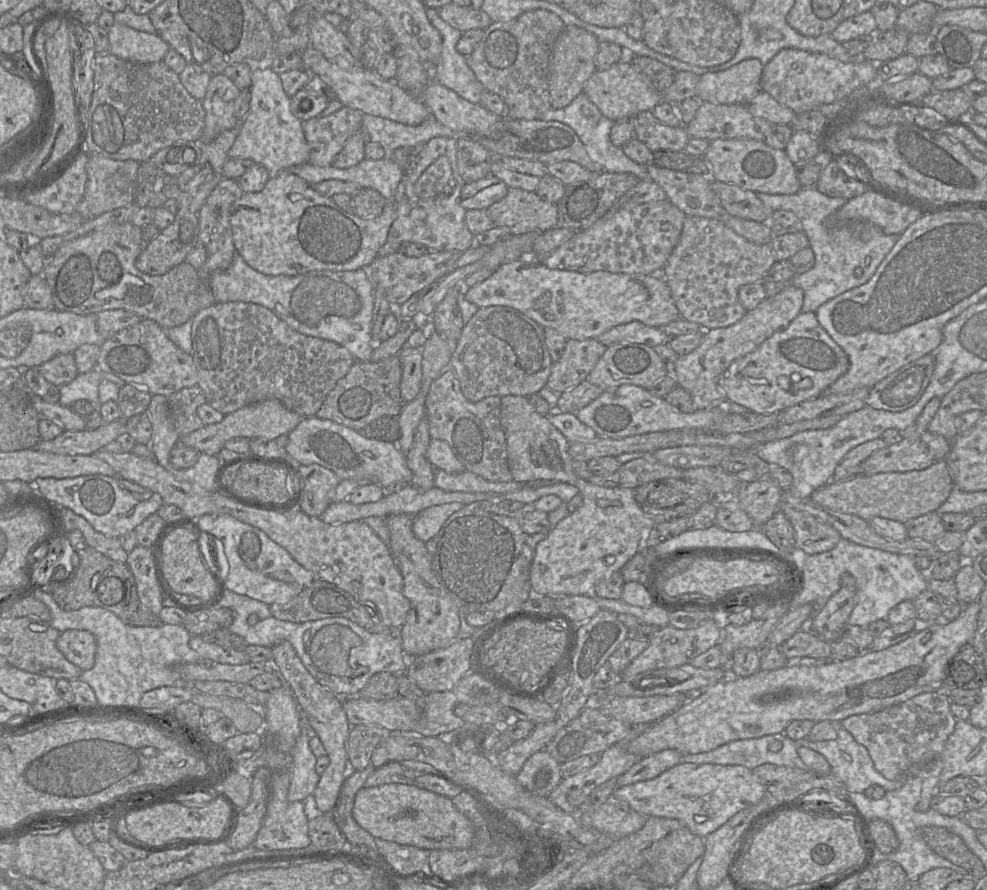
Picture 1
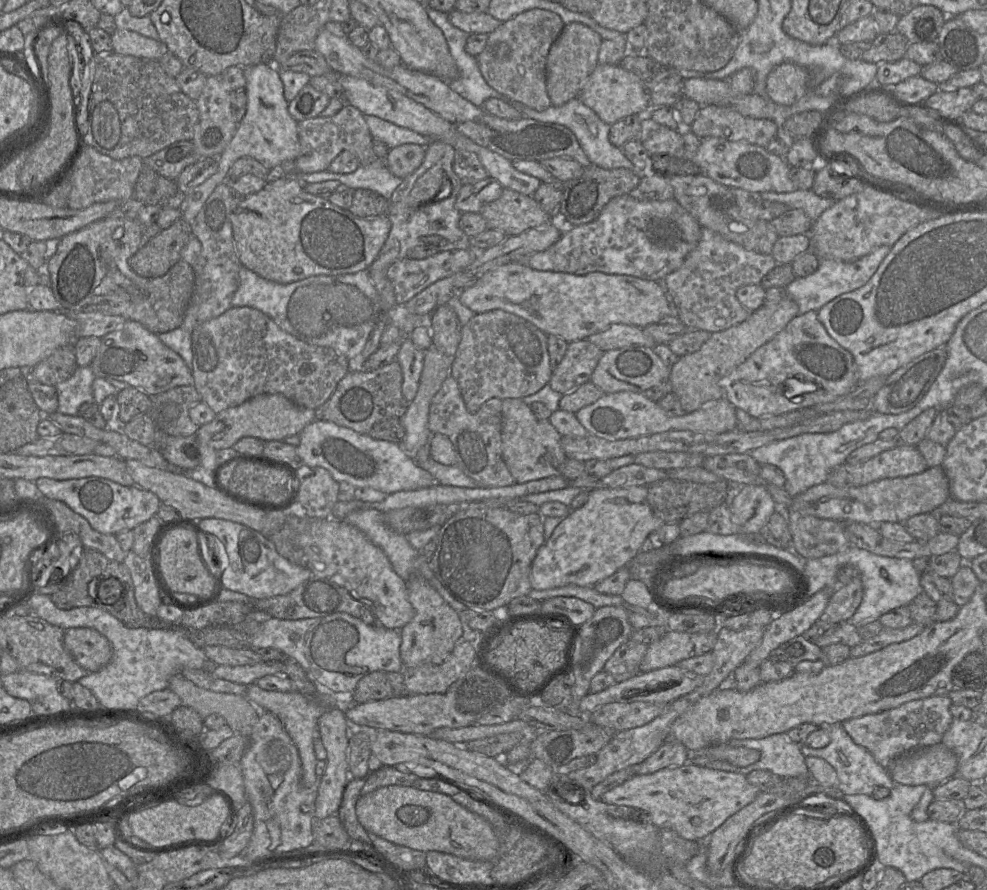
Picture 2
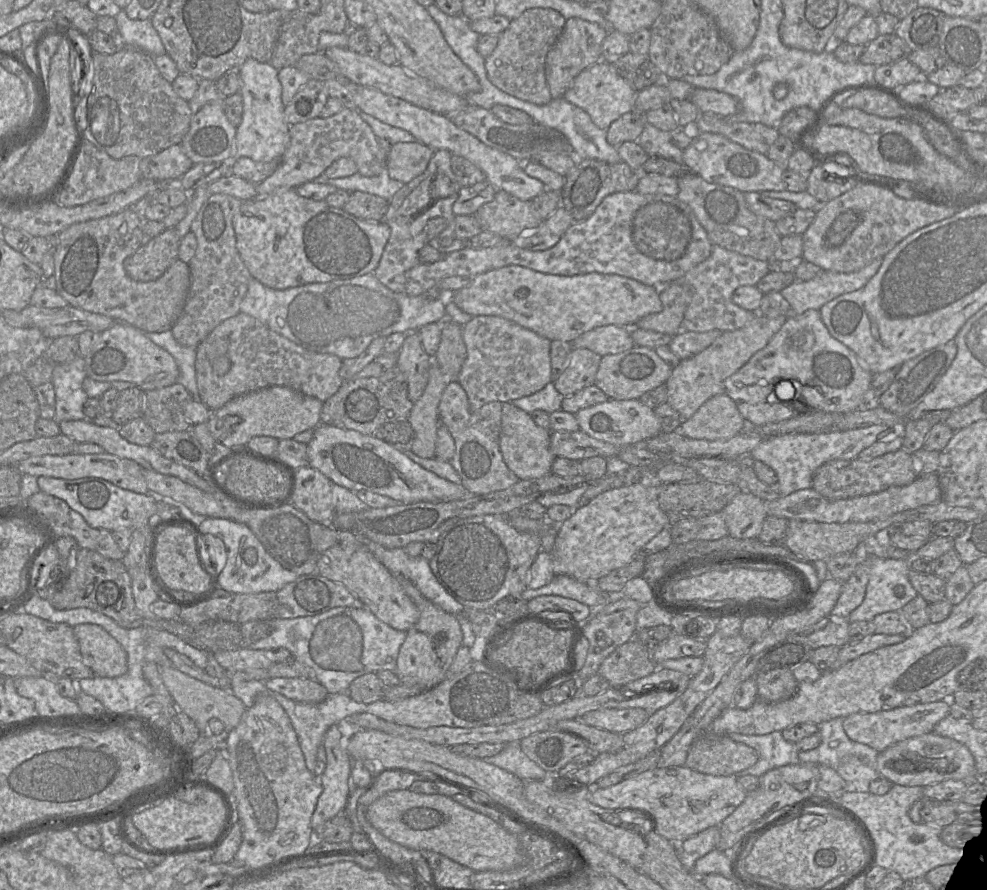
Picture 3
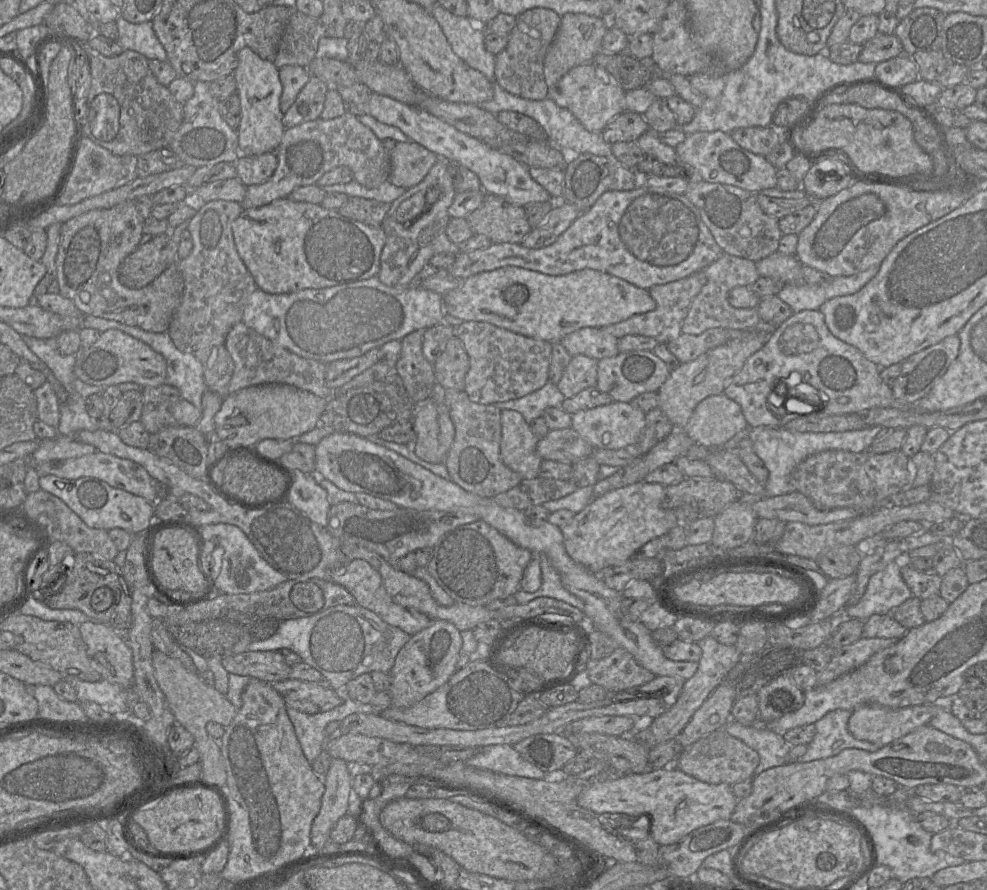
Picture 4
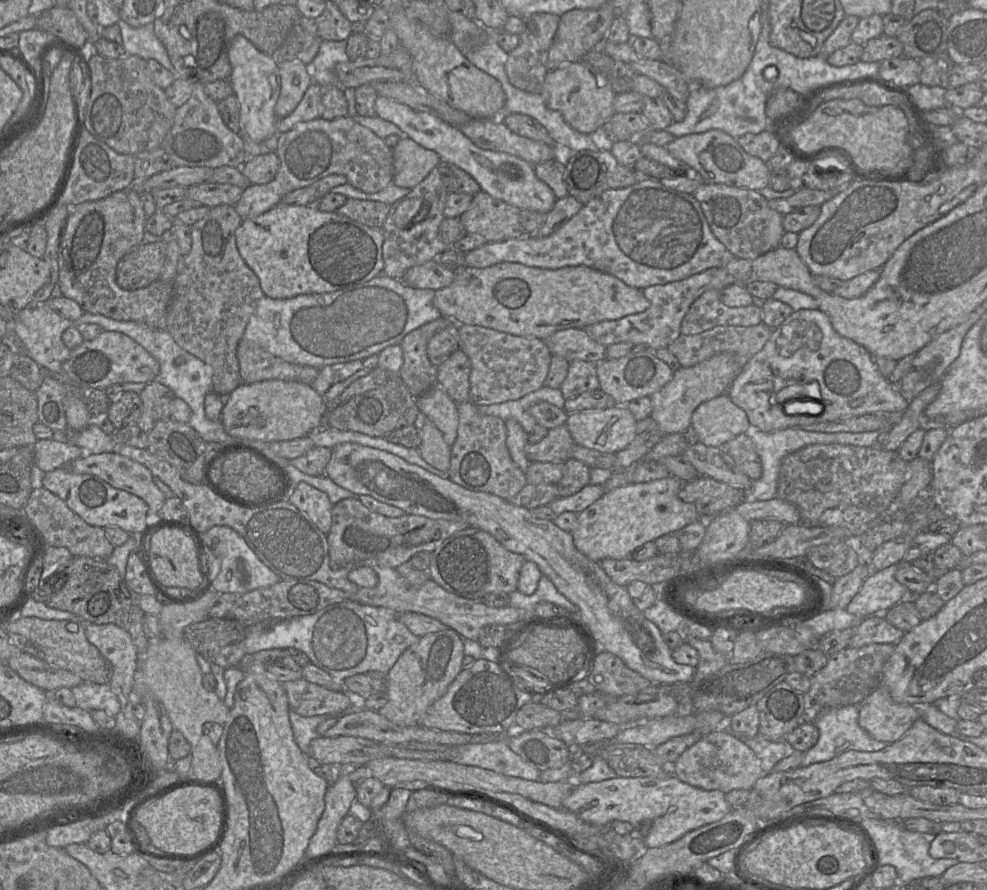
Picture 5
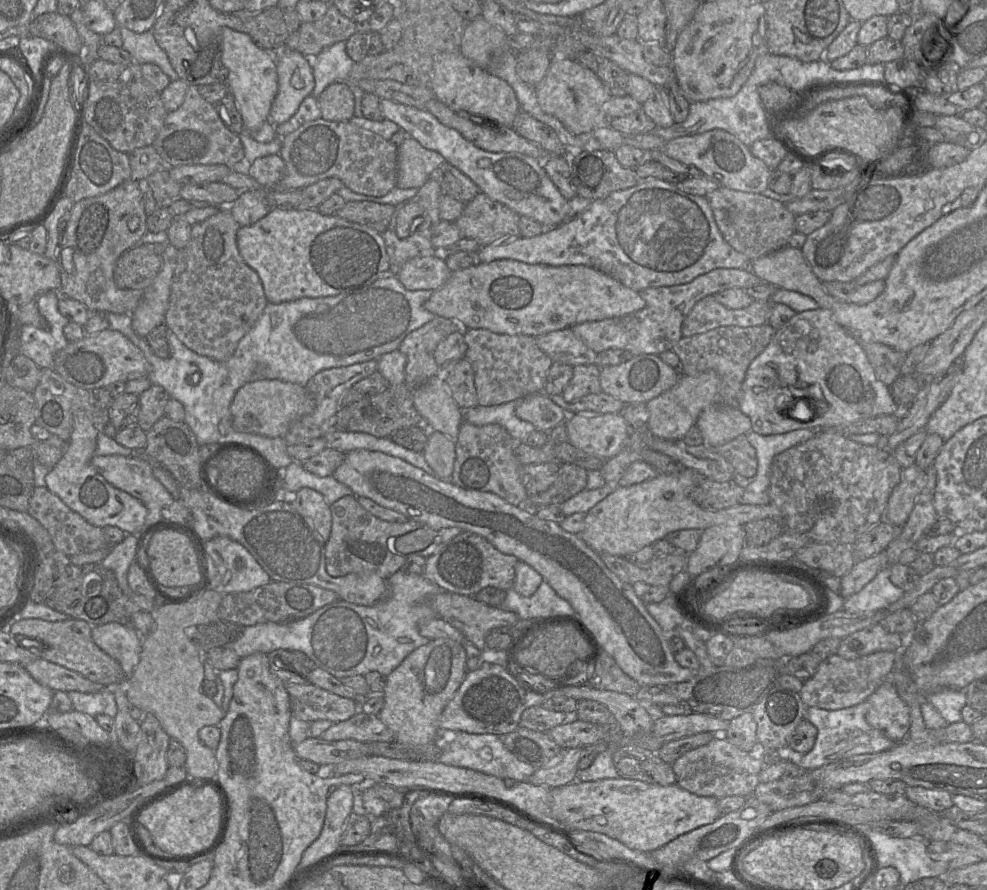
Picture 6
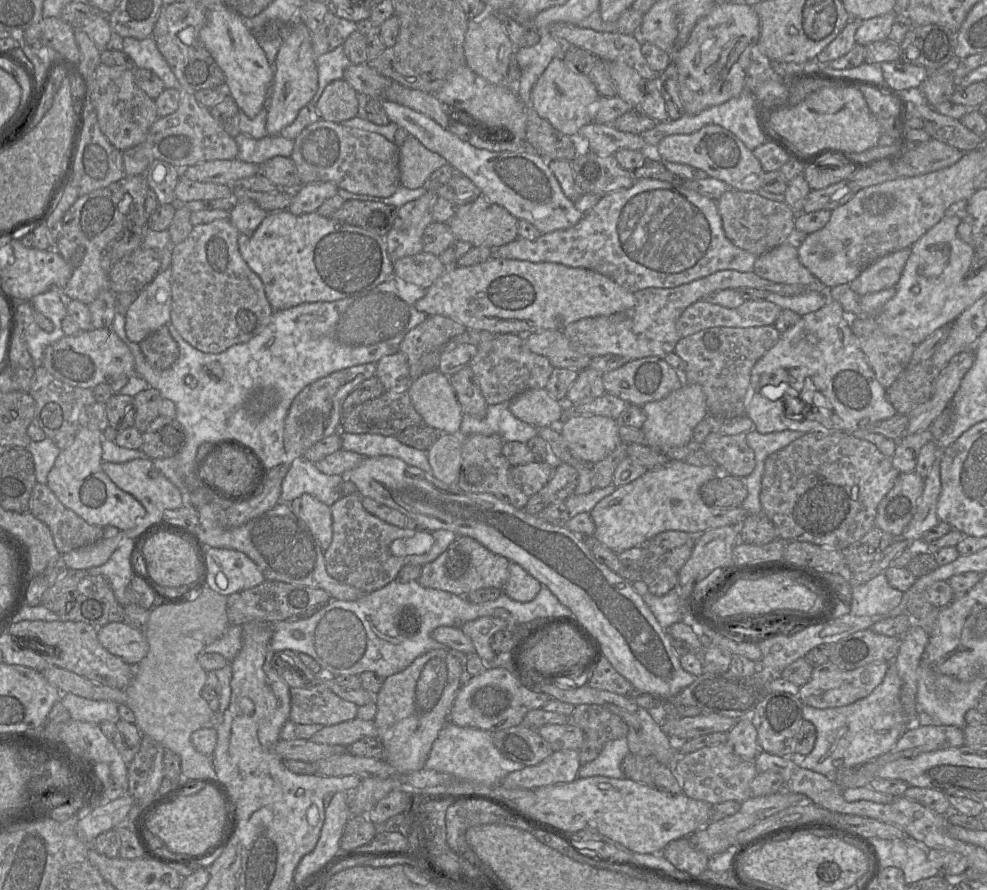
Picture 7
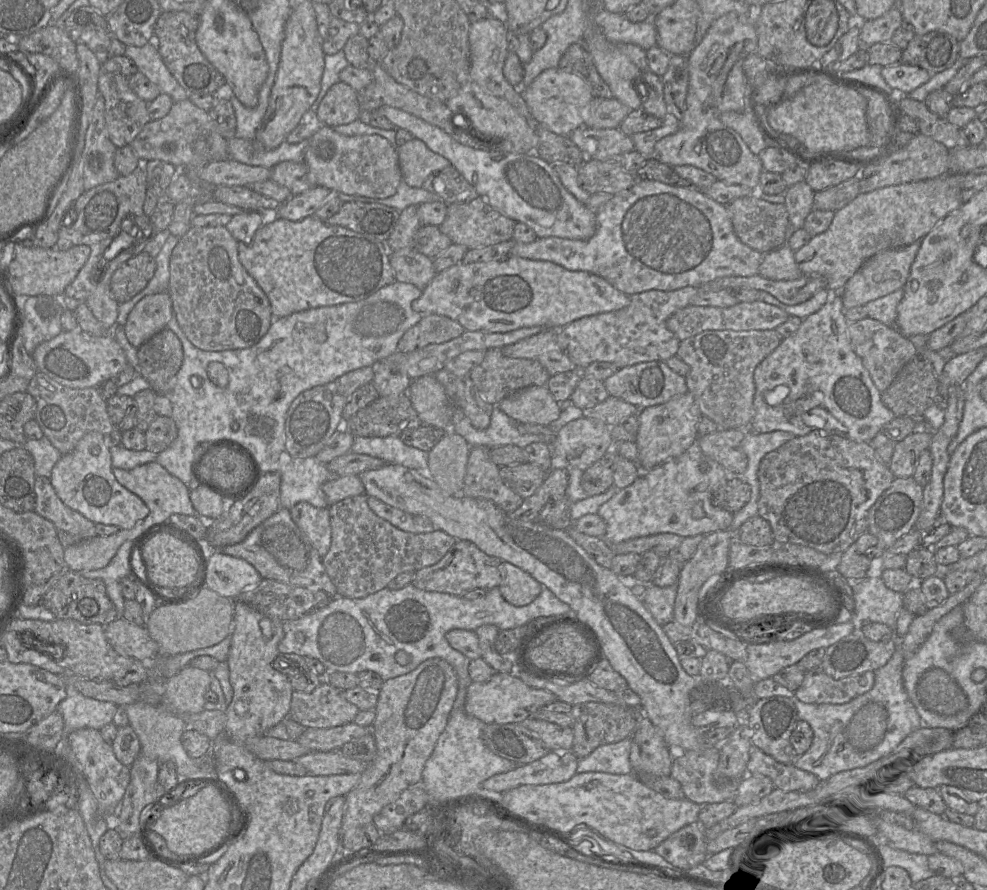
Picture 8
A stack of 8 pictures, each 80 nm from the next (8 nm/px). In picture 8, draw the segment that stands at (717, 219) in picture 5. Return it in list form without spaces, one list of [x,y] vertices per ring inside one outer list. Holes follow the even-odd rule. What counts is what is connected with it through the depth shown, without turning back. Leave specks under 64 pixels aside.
[[[755,191],[753,194],[737,198],[725,206],[730,214],[735,234],[751,249],[766,254],[786,244],[788,212],[785,204],[767,202]]]

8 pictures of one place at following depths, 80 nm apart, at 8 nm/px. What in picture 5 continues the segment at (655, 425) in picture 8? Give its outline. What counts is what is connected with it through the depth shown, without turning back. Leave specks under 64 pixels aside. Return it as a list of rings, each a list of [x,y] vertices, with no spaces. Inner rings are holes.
[[[730,352],[714,355],[693,367],[679,368],[674,371],[670,382],[650,396],[652,419],[664,435],[687,431],[691,428],[691,418],[695,409],[703,402],[727,393],[728,388],[739,372],[740,365],[737,358]]]

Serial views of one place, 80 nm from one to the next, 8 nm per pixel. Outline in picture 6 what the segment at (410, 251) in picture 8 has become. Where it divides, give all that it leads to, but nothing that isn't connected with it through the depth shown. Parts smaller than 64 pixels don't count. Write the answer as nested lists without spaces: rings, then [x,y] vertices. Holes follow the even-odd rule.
[[[437,253],[408,260],[398,272],[397,277],[408,290],[436,291],[449,280],[451,275],[445,256]]]

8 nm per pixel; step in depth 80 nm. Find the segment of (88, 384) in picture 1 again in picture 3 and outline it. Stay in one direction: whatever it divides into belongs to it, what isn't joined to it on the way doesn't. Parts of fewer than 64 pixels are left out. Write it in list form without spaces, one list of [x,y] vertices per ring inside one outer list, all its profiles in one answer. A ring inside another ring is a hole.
[[[77,355],[72,361],[55,366],[52,384],[56,394],[57,423],[68,420],[86,420],[84,403],[89,398],[82,384],[87,377],[84,358]]]

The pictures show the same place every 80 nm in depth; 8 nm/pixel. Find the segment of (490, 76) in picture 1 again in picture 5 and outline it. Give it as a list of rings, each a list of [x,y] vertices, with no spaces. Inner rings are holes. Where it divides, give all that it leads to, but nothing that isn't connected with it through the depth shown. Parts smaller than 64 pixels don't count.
[[[535,13],[525,20],[525,30],[519,35],[518,46],[508,53],[505,70],[514,87],[533,94],[541,94],[548,74],[547,59],[558,30],[560,17],[551,13]]]

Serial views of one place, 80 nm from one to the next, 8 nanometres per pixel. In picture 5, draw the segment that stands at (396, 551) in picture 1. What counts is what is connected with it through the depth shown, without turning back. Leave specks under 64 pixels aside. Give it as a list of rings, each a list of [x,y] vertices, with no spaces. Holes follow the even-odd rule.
[[[452,628],[428,633],[405,649],[387,673],[388,701],[378,710],[386,719],[399,726],[420,723],[427,709],[448,690],[463,670],[464,639]]]

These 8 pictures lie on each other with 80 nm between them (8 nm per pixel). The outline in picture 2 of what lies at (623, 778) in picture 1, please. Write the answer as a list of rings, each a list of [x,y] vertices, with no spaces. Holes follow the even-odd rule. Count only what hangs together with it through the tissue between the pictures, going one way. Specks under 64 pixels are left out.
[[[668,740],[643,762],[631,767],[634,769],[634,775],[645,775],[664,768],[682,766],[687,762],[689,762],[688,749],[678,741]]]

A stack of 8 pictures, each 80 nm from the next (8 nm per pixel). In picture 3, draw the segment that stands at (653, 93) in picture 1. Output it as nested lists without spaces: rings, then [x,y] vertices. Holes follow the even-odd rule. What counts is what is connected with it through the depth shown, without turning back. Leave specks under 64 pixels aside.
[[[600,60],[584,69],[574,79],[563,98],[586,111],[597,127],[607,129],[620,116],[635,109],[636,93],[618,74],[612,63]]]

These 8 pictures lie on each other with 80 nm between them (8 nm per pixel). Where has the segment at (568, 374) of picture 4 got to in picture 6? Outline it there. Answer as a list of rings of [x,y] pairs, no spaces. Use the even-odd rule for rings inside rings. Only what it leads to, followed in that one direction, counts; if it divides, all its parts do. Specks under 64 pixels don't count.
[[[597,364],[574,366],[573,376],[562,392],[564,400],[571,403],[589,394],[600,393],[600,370]]]

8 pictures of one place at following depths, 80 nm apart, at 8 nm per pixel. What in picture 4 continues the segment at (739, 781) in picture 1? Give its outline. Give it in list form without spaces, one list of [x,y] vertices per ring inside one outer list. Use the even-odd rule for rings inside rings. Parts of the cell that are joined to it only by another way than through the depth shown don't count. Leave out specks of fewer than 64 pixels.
[[[674,766],[592,783],[578,796],[580,807],[598,815],[624,814],[633,818],[646,815],[650,820],[650,834],[659,846],[675,844],[701,827],[730,819],[738,802],[731,785],[708,784]]]

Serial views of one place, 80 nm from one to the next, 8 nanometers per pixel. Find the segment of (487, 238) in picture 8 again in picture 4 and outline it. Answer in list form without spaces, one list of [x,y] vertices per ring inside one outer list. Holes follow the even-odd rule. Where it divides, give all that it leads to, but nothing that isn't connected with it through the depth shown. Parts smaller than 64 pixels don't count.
[[[486,194],[482,204],[466,217],[474,234],[483,234],[492,243],[521,243],[531,231],[524,206],[511,203],[507,199]]]

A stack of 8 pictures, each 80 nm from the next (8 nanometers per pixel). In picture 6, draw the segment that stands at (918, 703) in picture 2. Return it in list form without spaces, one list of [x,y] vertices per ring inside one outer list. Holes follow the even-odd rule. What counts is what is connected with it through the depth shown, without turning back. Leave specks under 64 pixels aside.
[[[884,682],[866,701],[867,723],[895,743],[904,741],[910,730],[910,713],[893,682]]]

